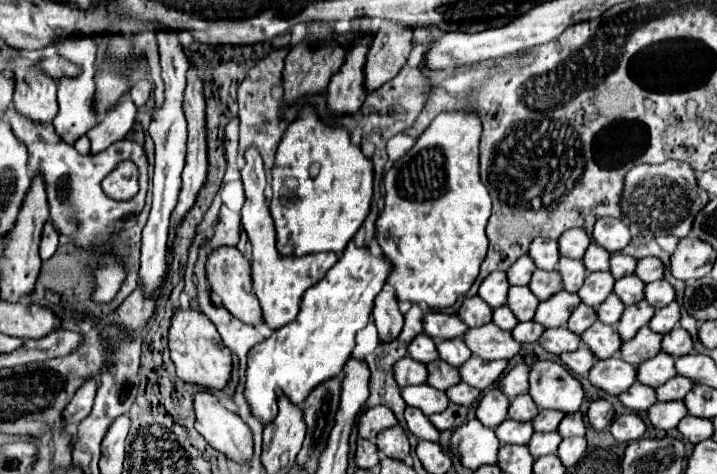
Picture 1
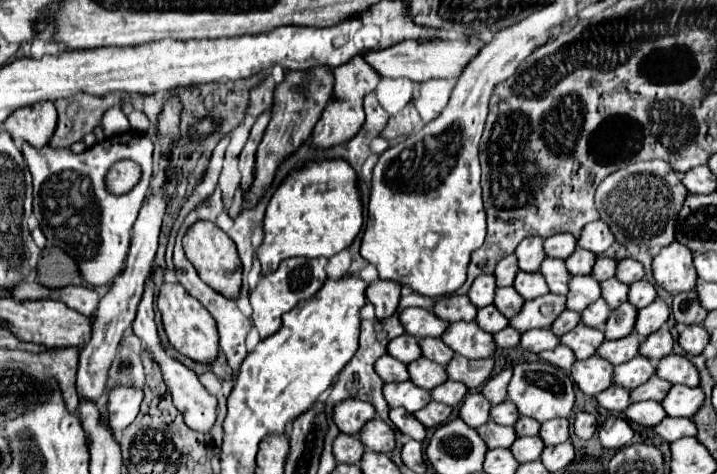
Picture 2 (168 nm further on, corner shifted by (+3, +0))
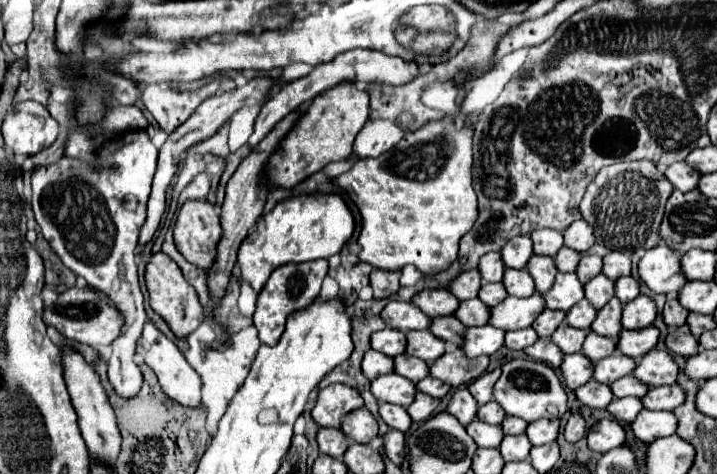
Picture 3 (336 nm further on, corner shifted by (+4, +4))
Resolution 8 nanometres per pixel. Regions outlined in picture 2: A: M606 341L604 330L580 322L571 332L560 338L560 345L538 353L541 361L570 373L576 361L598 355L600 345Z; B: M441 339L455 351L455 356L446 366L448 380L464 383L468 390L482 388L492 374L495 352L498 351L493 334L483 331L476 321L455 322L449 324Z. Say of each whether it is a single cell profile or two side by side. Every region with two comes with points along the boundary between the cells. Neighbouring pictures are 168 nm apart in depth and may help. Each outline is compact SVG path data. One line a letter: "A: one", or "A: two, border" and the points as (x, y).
A: two, border (560, 344), (565, 344), (578, 359)
B: two, border (455, 354), (462, 354), (471, 359), (493, 358)

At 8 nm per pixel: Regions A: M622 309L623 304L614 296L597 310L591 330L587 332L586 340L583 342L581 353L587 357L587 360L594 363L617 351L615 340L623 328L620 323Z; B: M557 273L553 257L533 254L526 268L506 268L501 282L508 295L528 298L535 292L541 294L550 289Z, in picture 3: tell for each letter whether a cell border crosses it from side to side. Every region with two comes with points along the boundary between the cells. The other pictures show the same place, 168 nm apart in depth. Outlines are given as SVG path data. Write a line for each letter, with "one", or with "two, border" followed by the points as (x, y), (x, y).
A: two, border (591, 330), (603, 335), (615, 339)
B: two, border (526, 267), (526, 271), (531, 276), (536, 291)

